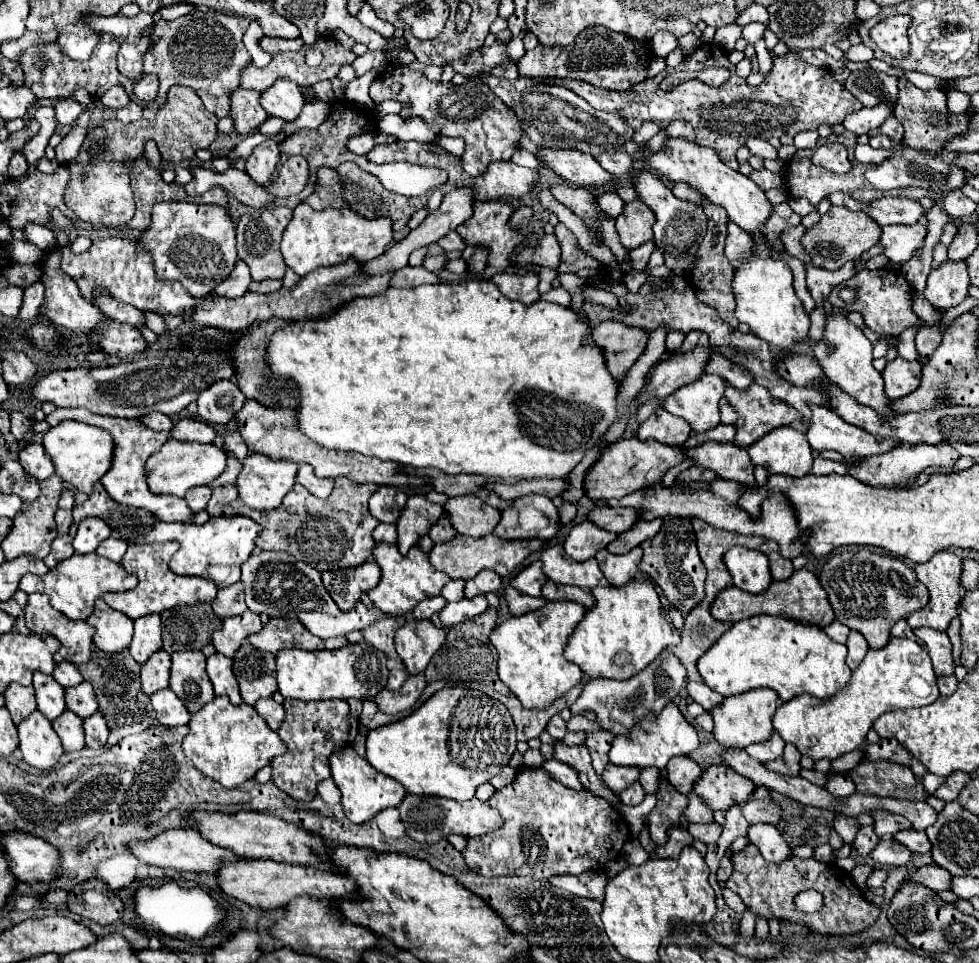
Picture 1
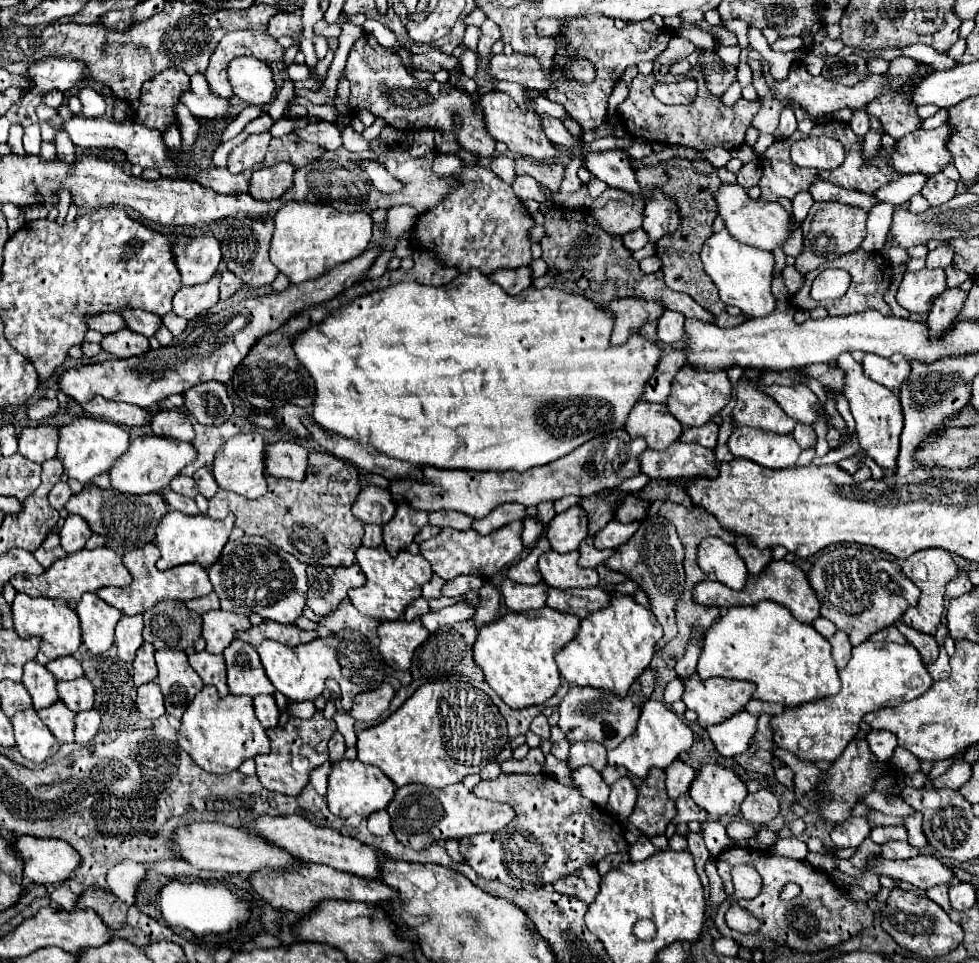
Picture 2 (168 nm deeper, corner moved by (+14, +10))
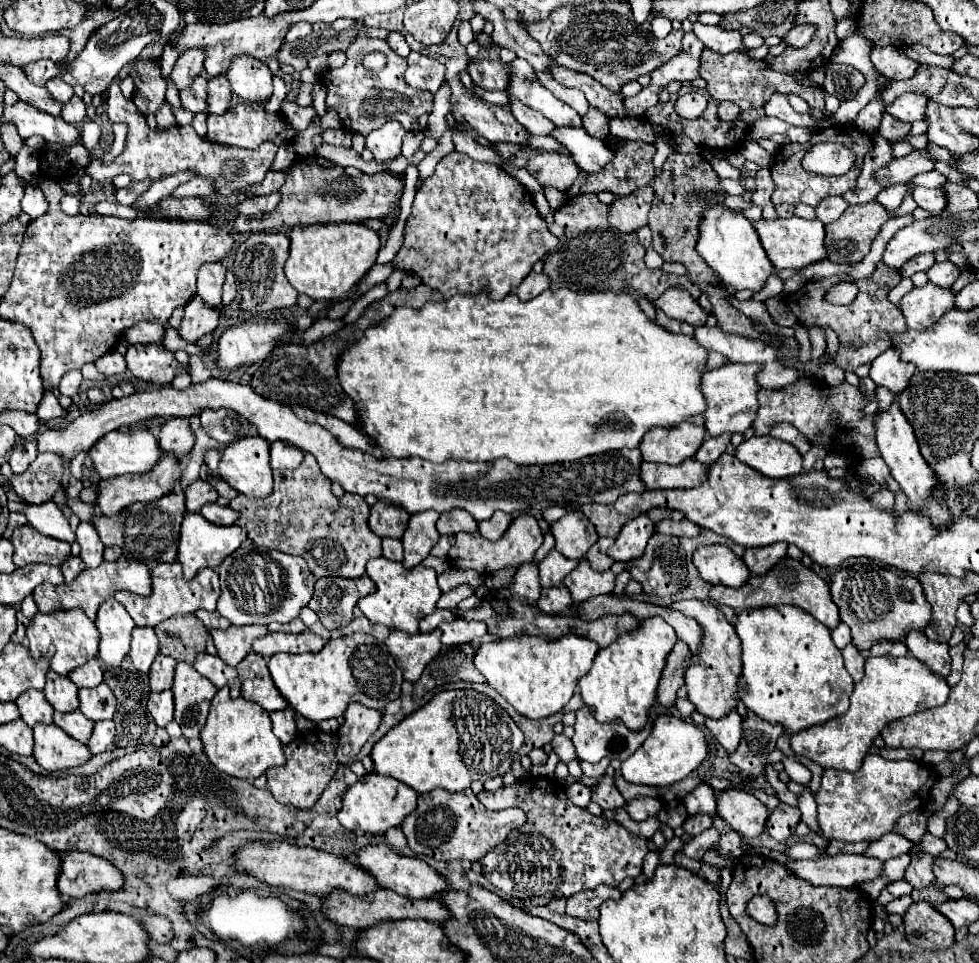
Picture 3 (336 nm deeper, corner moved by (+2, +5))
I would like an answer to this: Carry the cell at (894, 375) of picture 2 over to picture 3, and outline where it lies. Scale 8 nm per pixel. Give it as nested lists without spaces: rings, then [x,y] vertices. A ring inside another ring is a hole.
[[[890,347],[888,351],[880,353],[872,365],[870,365],[870,379],[876,385],[886,387],[894,395],[906,389],[910,377],[914,375],[916,367],[912,363],[906,363],[900,359],[900,351],[896,347]]]

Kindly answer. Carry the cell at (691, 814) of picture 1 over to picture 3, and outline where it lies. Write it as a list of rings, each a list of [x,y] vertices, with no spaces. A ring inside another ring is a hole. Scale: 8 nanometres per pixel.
[[[694,815],[694,817],[688,817],[686,823],[682,825],[682,829],[688,833],[688,835],[700,835],[702,831],[710,829],[712,827],[712,817],[710,815]]]

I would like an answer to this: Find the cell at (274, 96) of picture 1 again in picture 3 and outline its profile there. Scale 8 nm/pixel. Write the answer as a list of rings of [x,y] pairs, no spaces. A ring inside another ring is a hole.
[[[236,55],[226,71],[226,79],[234,95],[242,101],[264,103],[272,95],[272,73],[268,65],[250,55]]]

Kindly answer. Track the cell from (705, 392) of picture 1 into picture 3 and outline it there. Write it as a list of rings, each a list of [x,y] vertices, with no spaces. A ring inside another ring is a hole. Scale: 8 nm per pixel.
[[[728,363],[720,369],[712,369],[702,377],[702,391],[708,401],[708,409],[704,413],[706,417],[706,429],[712,437],[722,433],[744,433],[756,419],[758,411],[758,399],[756,393],[760,389],[756,375],[762,371],[760,363]]]

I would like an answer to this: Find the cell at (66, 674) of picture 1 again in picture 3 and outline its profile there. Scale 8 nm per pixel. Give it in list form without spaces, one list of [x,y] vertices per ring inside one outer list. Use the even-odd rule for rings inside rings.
[[[90,659],[88,663],[84,663],[82,667],[74,669],[70,675],[68,675],[80,689],[82,687],[94,687],[94,685],[100,685],[104,679],[102,679],[102,667],[100,667],[100,661],[98,659]]]

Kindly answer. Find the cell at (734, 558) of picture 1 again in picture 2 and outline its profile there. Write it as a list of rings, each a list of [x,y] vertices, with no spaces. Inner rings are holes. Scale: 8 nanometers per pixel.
[[[706,538],[698,546],[698,564],[702,570],[706,570],[708,576],[714,574],[714,578],[734,590],[742,590],[746,584],[748,570],[738,556],[736,548],[726,544],[722,538]]]

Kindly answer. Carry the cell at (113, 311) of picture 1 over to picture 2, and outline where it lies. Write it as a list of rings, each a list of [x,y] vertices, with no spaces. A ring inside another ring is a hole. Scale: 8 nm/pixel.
[[[122,308],[122,310],[120,310],[120,316],[124,318],[128,330],[140,332],[140,334],[144,334],[144,336],[154,336],[156,330],[158,330],[158,326],[162,324],[160,316],[150,314],[150,312],[146,312],[146,310],[140,310],[140,318],[134,318],[134,310]]]

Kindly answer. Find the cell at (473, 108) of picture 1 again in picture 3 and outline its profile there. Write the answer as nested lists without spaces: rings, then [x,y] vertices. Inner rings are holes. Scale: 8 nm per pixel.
[[[358,37],[350,49],[346,51],[346,63],[338,69],[326,69],[318,75],[320,83],[326,87],[326,109],[332,109],[338,113],[342,127],[352,133],[368,135],[370,131],[382,127],[386,121],[396,119],[402,123],[406,131],[426,131],[428,115],[432,113],[434,99],[432,95],[426,95],[426,91],[412,89],[404,79],[402,73],[406,71],[406,59],[396,55],[390,45],[382,39],[370,39],[370,37]],[[370,51],[382,51],[388,57],[386,67],[380,73],[370,73],[362,67],[364,55]]]

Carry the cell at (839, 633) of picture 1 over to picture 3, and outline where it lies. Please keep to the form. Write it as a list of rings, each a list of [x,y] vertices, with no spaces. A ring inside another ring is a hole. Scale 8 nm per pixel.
[[[840,623],[836,629],[832,629],[832,639],[838,649],[844,649],[850,643],[850,627],[846,623]]]

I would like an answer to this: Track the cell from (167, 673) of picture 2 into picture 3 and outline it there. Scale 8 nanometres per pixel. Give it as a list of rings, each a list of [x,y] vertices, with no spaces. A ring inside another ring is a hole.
[[[178,663],[174,679],[174,699],[176,699],[176,717],[174,721],[182,727],[186,739],[200,737],[200,731],[206,725],[208,707],[216,695],[216,687],[188,663]]]

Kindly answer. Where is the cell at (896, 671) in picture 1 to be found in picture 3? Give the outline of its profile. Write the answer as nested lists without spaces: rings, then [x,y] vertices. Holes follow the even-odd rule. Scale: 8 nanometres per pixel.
[[[912,655],[898,657],[898,659],[868,657],[866,675],[854,687],[850,695],[848,711],[822,725],[814,725],[814,727],[808,727],[806,731],[800,731],[798,735],[792,735],[790,747],[796,755],[808,757],[820,767],[854,773],[858,771],[858,767],[862,767],[862,761],[868,755],[874,739],[888,723],[914,715],[924,709],[944,705],[948,699],[948,693],[950,693],[948,683],[942,677],[930,673],[930,669],[918,663],[918,659],[914,659]]]

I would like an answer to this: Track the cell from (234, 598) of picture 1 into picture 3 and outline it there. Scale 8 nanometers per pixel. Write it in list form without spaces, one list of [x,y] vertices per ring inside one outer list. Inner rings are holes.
[[[196,611],[196,617],[204,623],[204,627],[208,631],[212,631],[212,629],[228,629],[230,627],[230,621],[224,619],[222,615],[218,615],[218,611],[214,611],[214,613],[210,613],[210,611]]]

